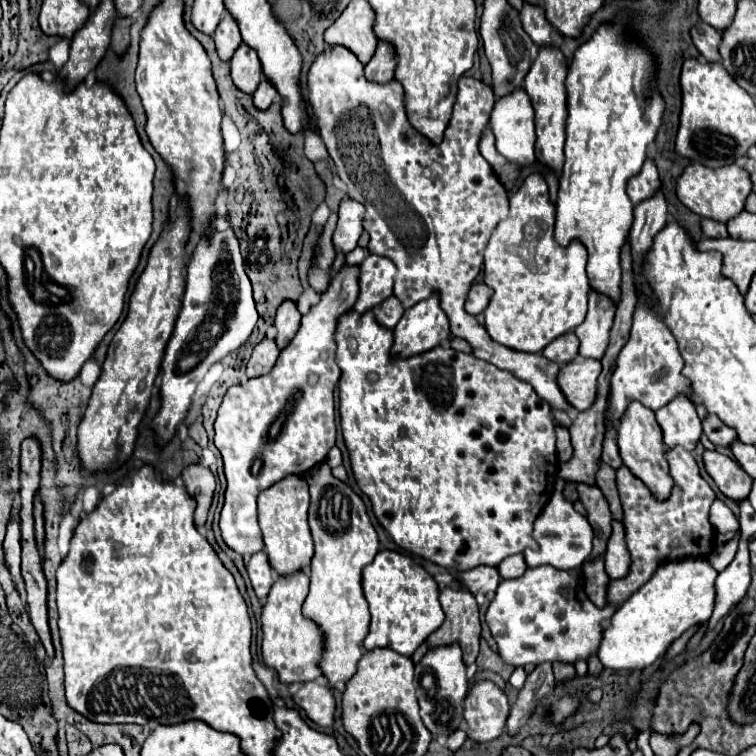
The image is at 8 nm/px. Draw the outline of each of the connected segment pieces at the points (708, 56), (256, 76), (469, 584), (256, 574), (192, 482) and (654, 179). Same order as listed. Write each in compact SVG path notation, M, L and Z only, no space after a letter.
M700 21L690 29L690 35L692 35L696 49L704 55L706 61L720 61L720 53L718 53L718 45L722 41L720 31L716 31L714 27Z
M240 43L236 53L232 55L230 67L236 87L244 93L254 93L262 79L262 63L258 59L258 53L246 43Z
M478 565L470 571L460 573L460 581L474 595L476 593L490 593L490 591L496 591L496 587L500 583L500 573L498 573L498 567Z
M264 551L254 553L254 555L250 557L246 569L248 569L248 575L250 575L250 581L252 581L252 587L254 587L256 595L258 595L260 599L264 599L264 597L268 595L274 579L276 579L274 569L270 567L268 555L266 555Z
M192 463L192 465L184 467L182 481L184 481L186 491L190 495L194 495L194 499L198 503L196 513L194 513L194 521L200 527L206 523L206 515L210 511L214 487L216 487L216 477L212 475L212 471L208 467L204 467L200 463Z
M646 159L640 173L636 173L634 177L628 179L628 197L632 199L632 203L640 203L640 199L648 199L648 195L652 195L652 191L656 191L656 187L660 187L660 179L658 179L658 169L654 159Z

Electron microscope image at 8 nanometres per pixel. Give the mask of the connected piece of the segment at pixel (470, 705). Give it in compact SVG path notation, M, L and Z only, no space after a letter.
M490 681L474 683L474 687L470 689L470 693L468 693L466 701L464 701L464 719L468 723L466 735L472 741L478 741L478 743L486 743L486 741L498 739L504 733L508 713L510 713L508 699L506 699L506 695L494 683L490 683Z

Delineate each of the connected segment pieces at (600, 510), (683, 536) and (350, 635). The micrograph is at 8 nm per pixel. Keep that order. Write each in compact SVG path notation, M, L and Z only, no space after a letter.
M564 481L564 483L570 483L570 485L576 487L582 505L588 511L588 521L594 527L594 533L596 533L596 537L594 537L594 551L592 551L590 557L596 557L602 551L606 551L606 541L608 541L608 537L612 533L612 527L610 527L612 515L610 515L608 503L606 503L604 495L600 493L600 489L596 485L578 483L578 481Z
M682 447L666 449L666 461L670 465L670 477L674 481L674 487L672 495L664 501L656 499L654 493L636 475L632 475L628 467L620 465L616 469L616 487L624 509L622 525L626 533L626 547L630 551L630 569L626 577L608 581L606 587L608 605L620 607L632 593L636 593L652 577L652 573L660 565L684 557L708 557L714 551L716 529L708 519L710 505L716 499L712 487L700 475L694 457Z
M326 461L308 469L304 479L310 485L312 497L308 523L316 553L310 565L310 591L302 611L310 619L316 619L326 631L326 653L324 663L320 665L322 673L328 677L328 685L344 689L346 681L356 673L356 663L362 655L362 641L368 633L370 613L362 593L360 571L378 553L378 535L360 495L356 495L350 485L336 479Z

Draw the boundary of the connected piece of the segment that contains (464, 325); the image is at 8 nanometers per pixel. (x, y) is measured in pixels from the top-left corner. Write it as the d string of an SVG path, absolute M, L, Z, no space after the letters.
M328 43L324 45L324 51L314 59L314 63L312 63L310 71L308 71L308 87L306 87L306 89L308 89L308 103L310 103L312 113L314 113L314 117L316 117L318 133L320 133L320 137L324 139L324 145L326 145L328 155L330 155L334 167L336 167L338 177L346 183L348 197L356 199L358 203L362 203L362 205L366 207L366 213L364 213L364 229L370 233L370 243L368 243L370 253L384 255L384 257L392 259L392 261L396 263L396 267L398 267L396 281L394 281L394 295L396 295L398 299L402 299L402 301L404 301L404 307L408 309L408 307L412 307L414 303L418 303L420 299L426 299L432 291L440 291L440 301L442 301L444 311L446 311L446 315L448 315L448 319L450 319L450 331L452 331L452 335L466 339L466 341L472 345L472 349L474 349L474 357L484 359L484 361L496 365L498 369L506 369L506 371L510 371L512 375L520 377L522 381L528 381L528 383L534 387L536 395L542 397L544 401L548 401L554 411L560 409L560 411L566 411L566 413L568 413L568 411L572 409L572 405L566 403L566 397L564 397L564 393L562 393L560 387L558 387L558 371L560 371L560 367L558 367L556 363L552 363L550 359L546 359L546 357L540 355L540 353L524 353L524 351L514 351L514 349L510 349L510 347L500 345L498 341L490 339L488 331L476 321L476 317L472 317L472 315L468 315L468 313L464 311L466 295L468 295L468 291L470 291L472 281L474 281L476 275L480 273L482 255L484 255L484 249L486 249L486 245L488 245L488 239L490 239L494 227L508 215L508 195L506 195L506 191L504 191L504 185L500 185L500 181L496 179L496 175L494 175L494 171L492 171L492 167L490 167L490 163L480 155L480 149L478 149L482 131L486 129L486 123L488 123L488 119L490 119L490 111L492 111L492 107L494 107L494 103L496 103L494 91L492 91L488 85L484 85L482 81L478 81L478 79L472 79L472 77L466 77L466 75L460 77L460 81L458 81L458 93L456 93L456 103L454 103L454 111L452 111L450 123L448 123L448 127L446 127L446 131L444 131L444 139L442 139L442 143L430 143L422 133L418 133L418 131L408 123L408 113L406 113L404 87L402 87L402 83L400 83L398 79L392 79L392 81L388 81L388 83L372 83L372 81L368 81L366 75L364 75L364 63L360 63L358 57L356 57L348 47L344 47L344 45L332 45L332 47L330 47Z

